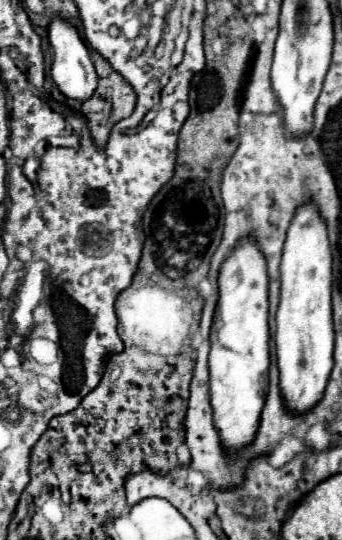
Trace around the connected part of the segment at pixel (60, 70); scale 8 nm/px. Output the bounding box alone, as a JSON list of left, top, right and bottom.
[49,18,97,102]

